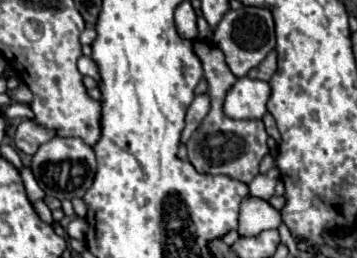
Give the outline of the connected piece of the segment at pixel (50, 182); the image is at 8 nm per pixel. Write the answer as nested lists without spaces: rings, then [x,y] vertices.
[[[54,137],[48,143],[40,145],[38,151],[32,155],[30,169],[46,195],[56,197],[60,201],[74,199],[74,197],[82,197],[90,189],[96,173],[96,157],[92,147],[86,145],[82,139]]]

